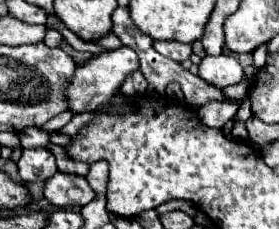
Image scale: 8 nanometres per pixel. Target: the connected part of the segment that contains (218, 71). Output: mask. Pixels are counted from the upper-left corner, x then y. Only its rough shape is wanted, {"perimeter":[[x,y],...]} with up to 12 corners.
{"perimeter":[[232,55],[204,57],[198,75],[224,89],[244,69]]}

